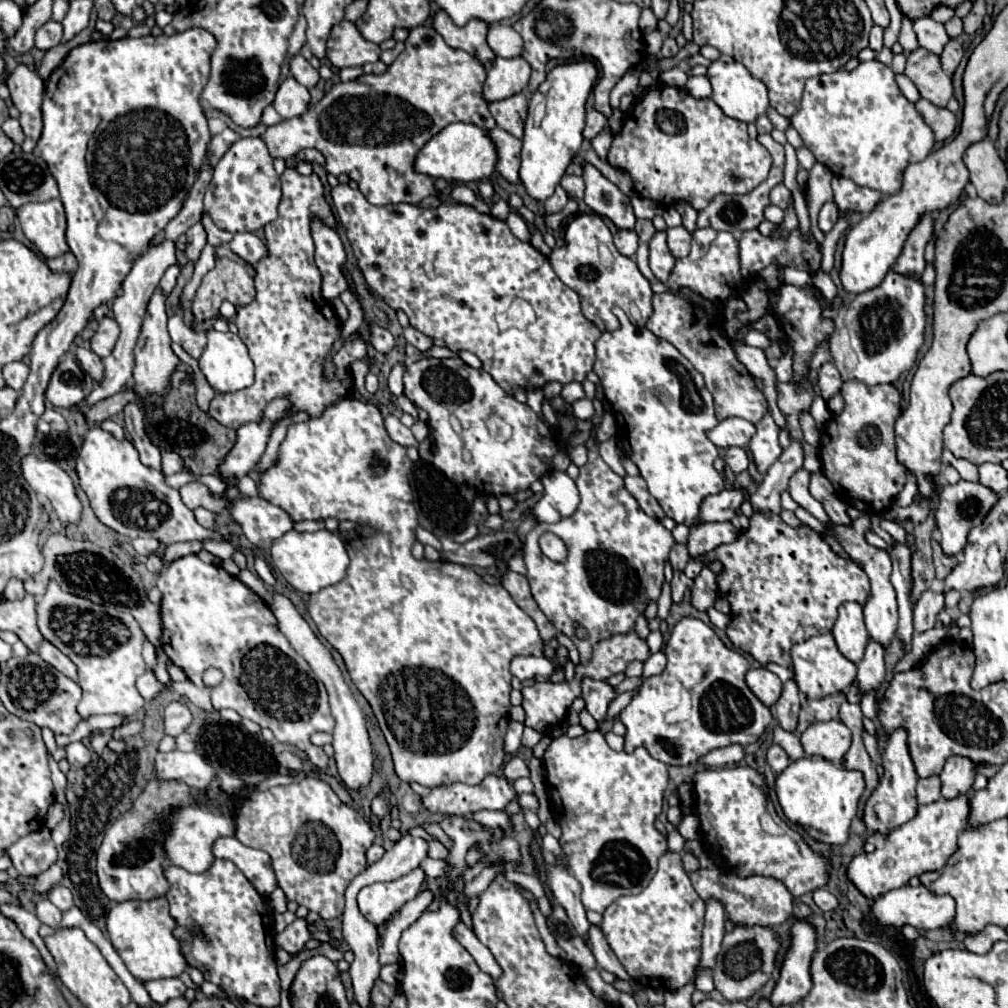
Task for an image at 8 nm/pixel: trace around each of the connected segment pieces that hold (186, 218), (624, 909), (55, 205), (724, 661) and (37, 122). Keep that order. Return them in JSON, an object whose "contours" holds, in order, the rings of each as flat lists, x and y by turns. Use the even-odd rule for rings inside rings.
{"contours":[[[205,157,203,159,203,167,199,171,199,177,197,177,197,181,191,187,189,197,187,197,183,209,165,227,165,231,163,231,165,237,169,237,169,239,175,241,181,233,185,233,193,223,197,223,201,219,201,215,203,215,203,197,205,197,209,181,211,181,211,171,213,171,213,167,211,167,209,159]],[[667,851,659,859,659,869,651,879,651,883,637,895,623,895,617,901,613,901,603,913,603,921,599,923,599,929,603,931,609,947,613,949,621,965,639,985,671,991,683,987,695,975,701,957,701,931,705,923,703,917,705,917,705,901,693,891,693,885,689,883,689,875,683,869,681,853]],[[61,199,49,203,27,203,17,209,17,217,25,237,49,259,63,255,69,247,65,241,65,209]],[[685,617,681,619,665,645,667,667,661,675,649,677,643,681,639,693,633,701,621,711,619,719,627,727,625,733,625,751,633,753,637,747,645,747,649,755,665,765,693,765,703,755,713,749,721,749,733,743,749,745,755,743,757,737,771,723,771,711,753,695,753,691,745,683,745,673,749,669,749,661,735,649,729,649,721,643,715,631,699,619]],[[19,63,15,67,15,71,11,71,5,77,5,85,11,91,13,103,21,111,21,117,18,120,25,133,25,141,21,147,25,153,31,153,35,149,37,141,41,139,43,129,41,104,45,81,39,79,39,75,35,71,31,71,23,63]]]}

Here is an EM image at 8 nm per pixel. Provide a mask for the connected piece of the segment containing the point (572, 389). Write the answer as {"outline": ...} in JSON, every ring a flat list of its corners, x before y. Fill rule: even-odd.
{"outline":[[567,383,567,385,563,385,561,397,563,397,567,403,573,403,573,401,585,397,585,391,583,391,581,383]]}

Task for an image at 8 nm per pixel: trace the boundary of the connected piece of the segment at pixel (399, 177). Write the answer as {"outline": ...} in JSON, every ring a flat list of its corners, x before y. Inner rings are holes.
{"outline":[[419,25,409,31,405,41,405,49,399,57,387,67,381,75,361,75,349,83,337,83,325,97,305,115,285,119,273,127,267,127,263,139,269,147,271,157,289,159,295,157,301,149,317,149,325,157,325,169,331,175,349,175,361,193,377,205,387,203,419,203,429,195,441,197,441,191,435,187,437,179,429,179,429,175,417,175,413,171,413,159,417,151,433,137,437,131,445,129,447,125,461,121,461,123,475,123,483,129,493,129,495,119,489,113,489,105,483,97,483,83,487,71,485,65,467,51,453,49,445,43,445,39,429,25]]}

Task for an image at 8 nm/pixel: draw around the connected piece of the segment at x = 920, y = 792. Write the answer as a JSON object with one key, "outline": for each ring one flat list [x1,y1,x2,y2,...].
{"outline":[[939,777,919,779,919,783,917,783,917,801,919,801,919,805,935,803,937,799,941,799,941,783,939,783]]}

